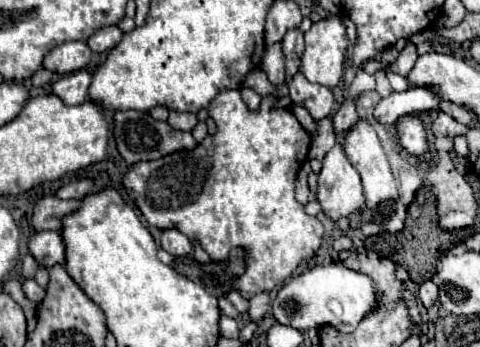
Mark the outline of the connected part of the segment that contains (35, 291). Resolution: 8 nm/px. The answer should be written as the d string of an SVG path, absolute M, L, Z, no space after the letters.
M28 278L28 280L22 284L22 288L24 288L24 294L26 294L28 300L32 300L32 302L36 302L36 304L40 304L40 302L44 300L46 290L40 288L32 278Z

